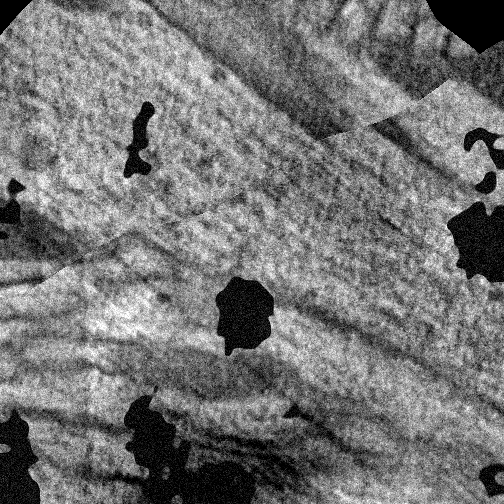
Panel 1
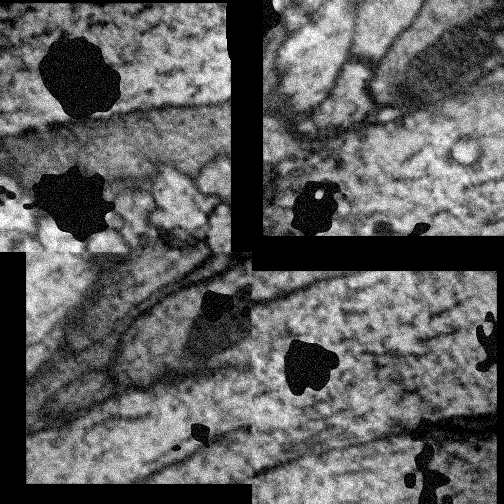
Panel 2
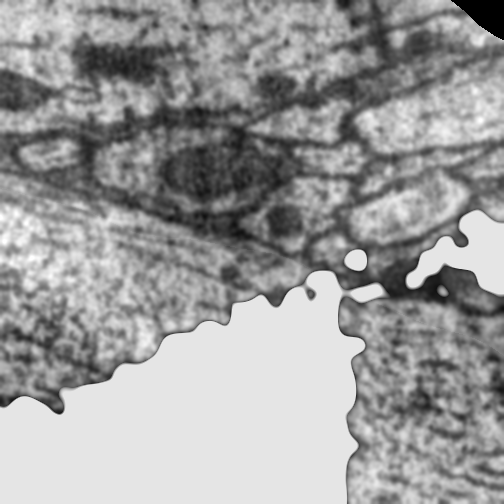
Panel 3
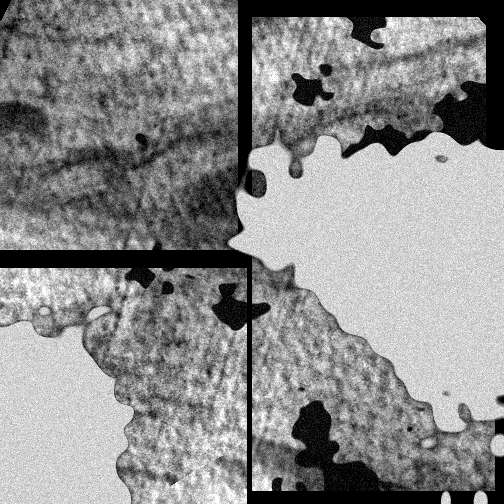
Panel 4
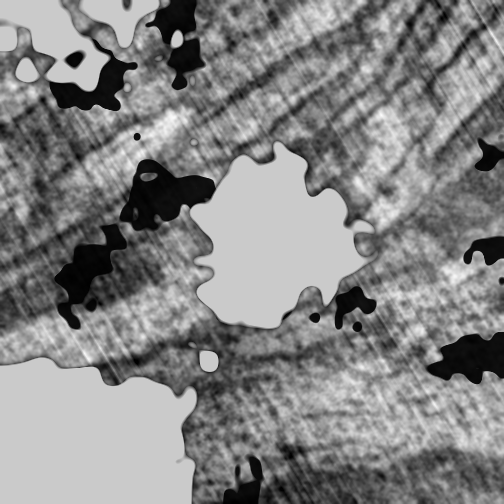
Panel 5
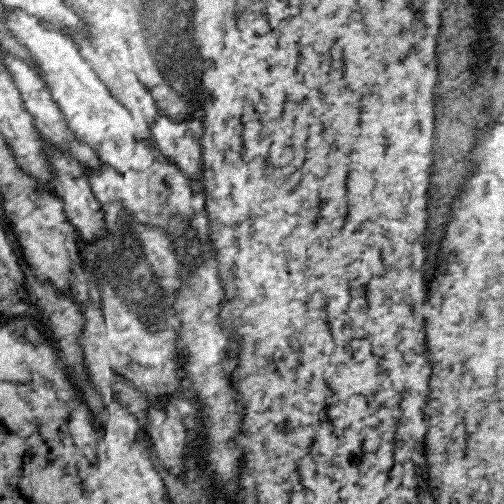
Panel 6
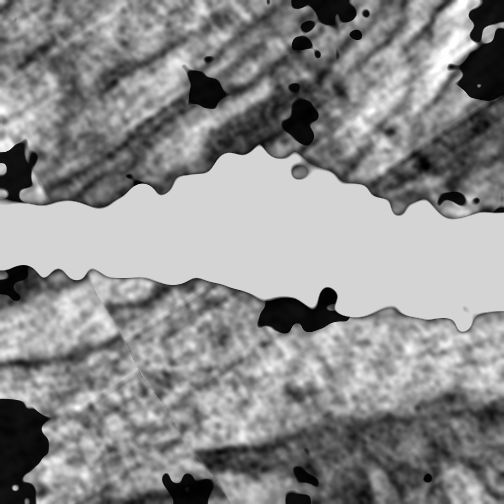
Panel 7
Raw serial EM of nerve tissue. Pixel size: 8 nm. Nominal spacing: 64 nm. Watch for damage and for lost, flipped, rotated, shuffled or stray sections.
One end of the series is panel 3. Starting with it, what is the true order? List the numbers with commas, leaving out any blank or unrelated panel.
3, 4, 6, 1, 2, 7, 5

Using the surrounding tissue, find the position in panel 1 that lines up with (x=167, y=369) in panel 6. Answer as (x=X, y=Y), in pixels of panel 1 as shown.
(x=320, y=399)

